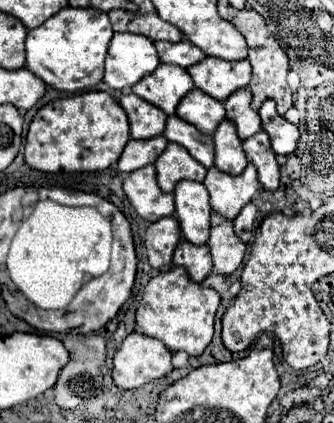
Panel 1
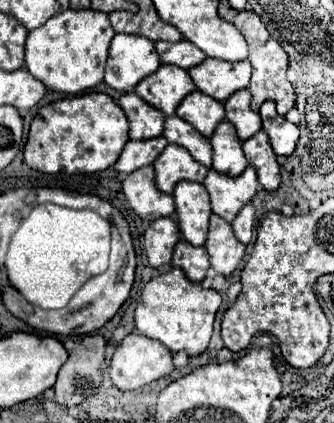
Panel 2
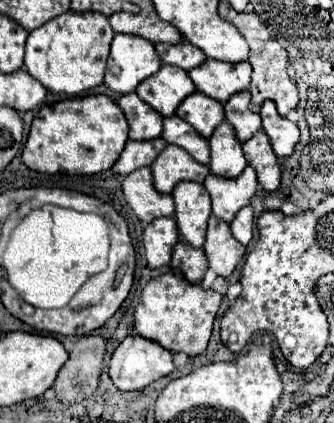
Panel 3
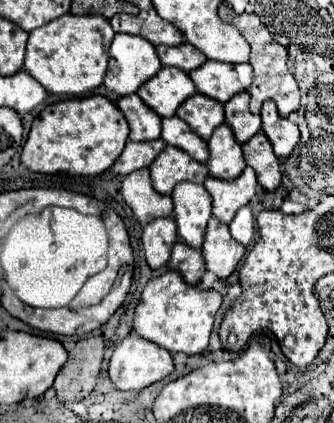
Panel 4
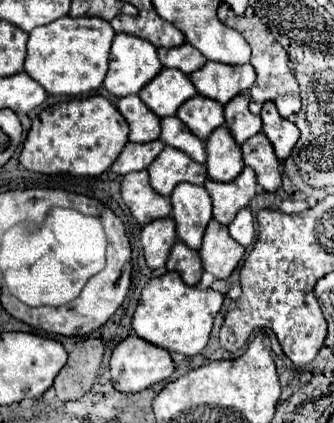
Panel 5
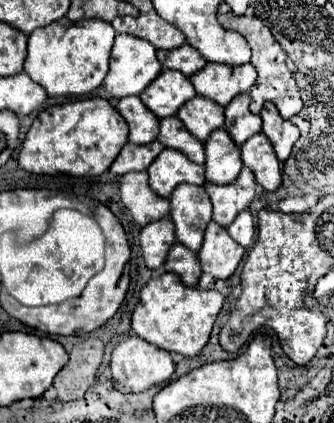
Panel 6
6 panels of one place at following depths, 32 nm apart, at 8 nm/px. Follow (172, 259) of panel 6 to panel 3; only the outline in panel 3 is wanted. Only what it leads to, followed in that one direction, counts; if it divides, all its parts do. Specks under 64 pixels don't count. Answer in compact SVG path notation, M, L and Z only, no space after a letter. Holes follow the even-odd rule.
M178 242L174 246L170 266L182 270L188 282L198 284L204 278L204 272L208 270L208 260L202 248L192 248L188 242Z

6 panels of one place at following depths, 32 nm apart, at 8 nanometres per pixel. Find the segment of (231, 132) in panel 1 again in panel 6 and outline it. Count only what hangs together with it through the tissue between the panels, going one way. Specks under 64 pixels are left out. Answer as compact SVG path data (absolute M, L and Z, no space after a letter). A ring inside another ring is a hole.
M218 128L204 142L206 146L206 180L214 184L228 184L236 180L242 170L240 146L234 144L224 128Z

